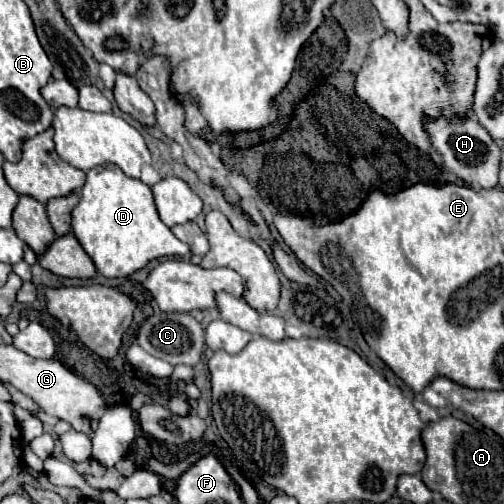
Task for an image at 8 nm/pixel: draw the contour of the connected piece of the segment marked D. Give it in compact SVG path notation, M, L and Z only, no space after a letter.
M119 167L87 171L81 201L73 209L73 233L103 277L129 277L159 257L183 257L191 249L159 219L153 191L141 179L127 177Z

